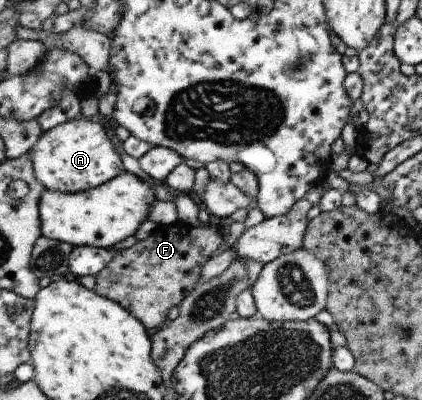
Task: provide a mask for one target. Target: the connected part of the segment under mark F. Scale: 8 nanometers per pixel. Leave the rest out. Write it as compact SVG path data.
M177 222L170 226L159 225L152 234L142 241L137 241L127 250L118 252L112 262L96 277L95 293L122 304L128 312L136 317L150 331L160 330L169 323L168 313L172 307L177 307L195 291L196 283L200 282L204 267L212 255L222 247L226 240L223 231L214 226L192 227L187 223Z

